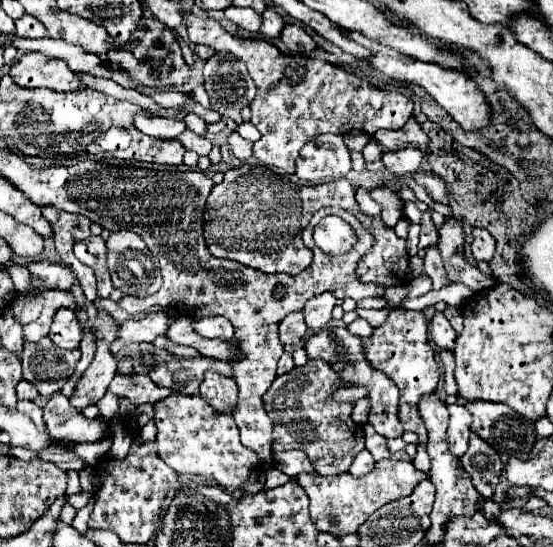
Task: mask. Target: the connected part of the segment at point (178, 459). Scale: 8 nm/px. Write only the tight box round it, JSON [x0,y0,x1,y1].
[153,395,259,493]

